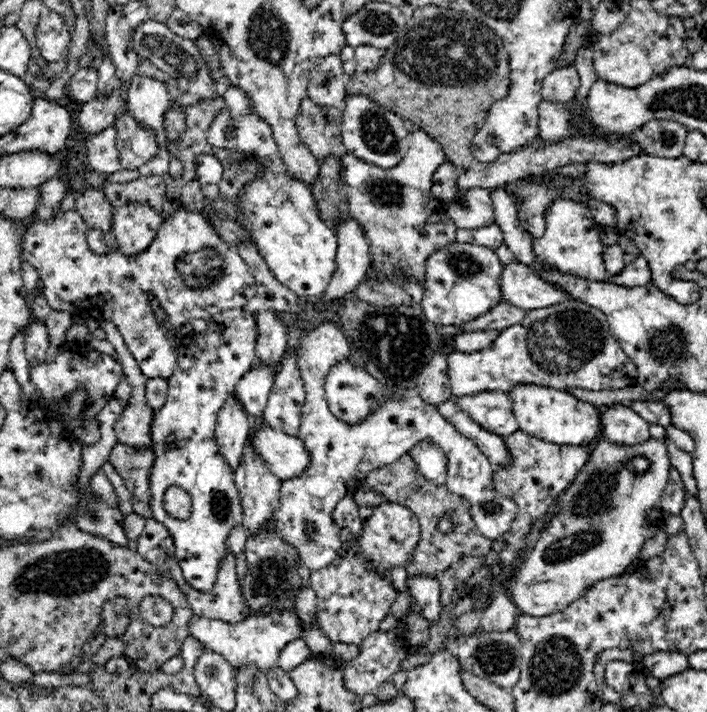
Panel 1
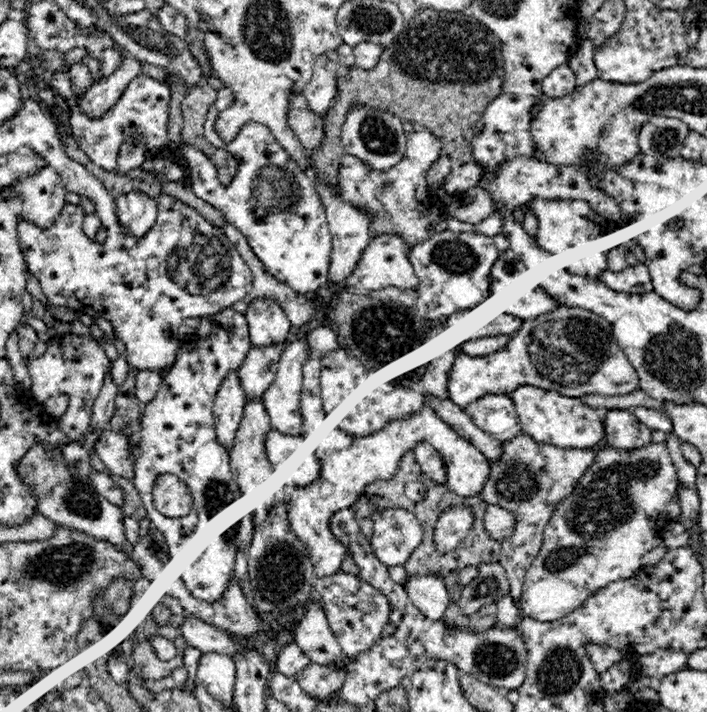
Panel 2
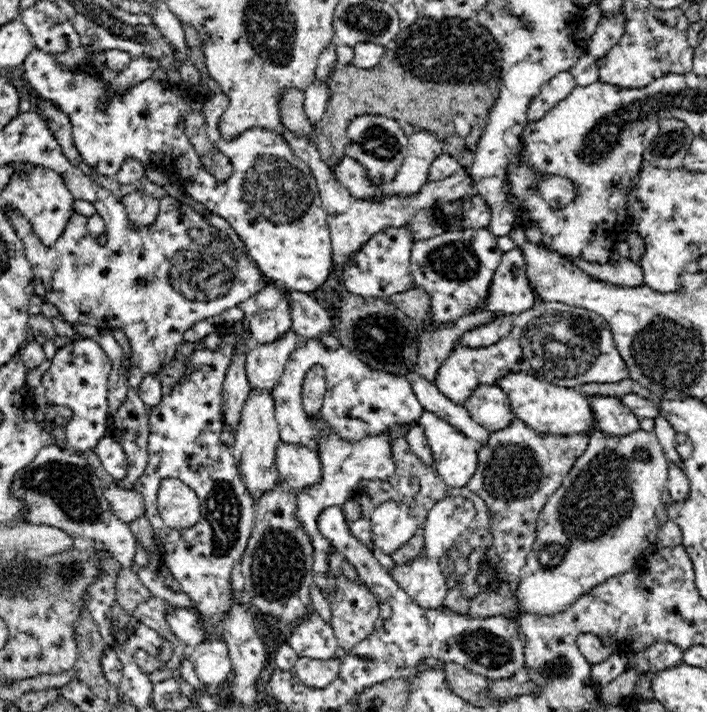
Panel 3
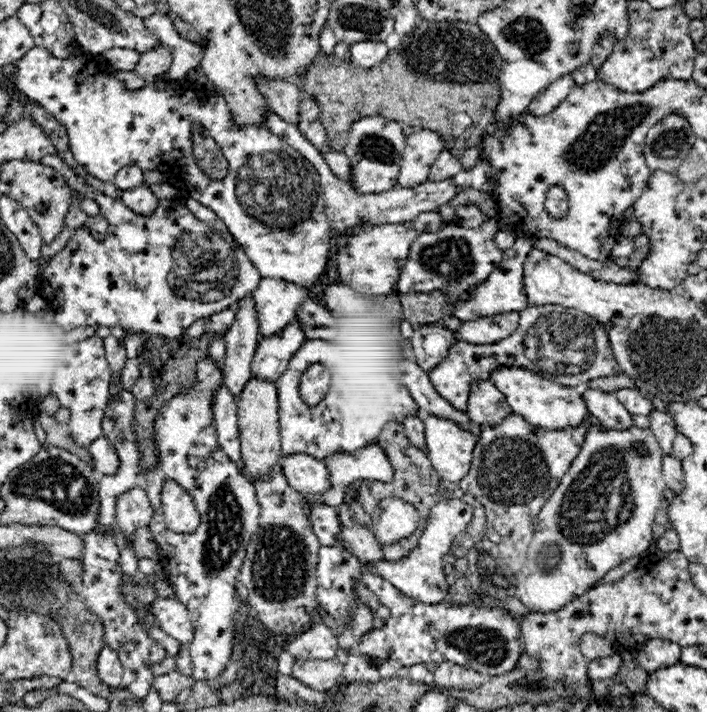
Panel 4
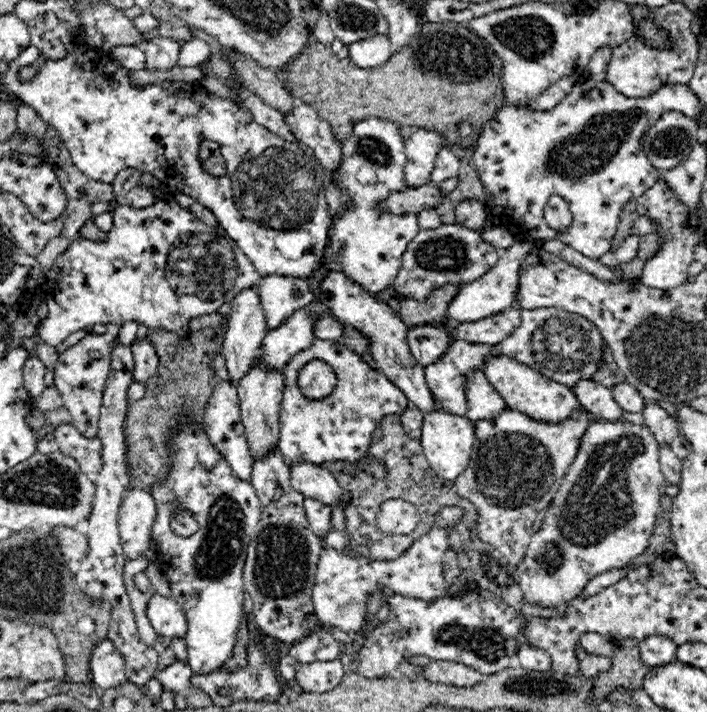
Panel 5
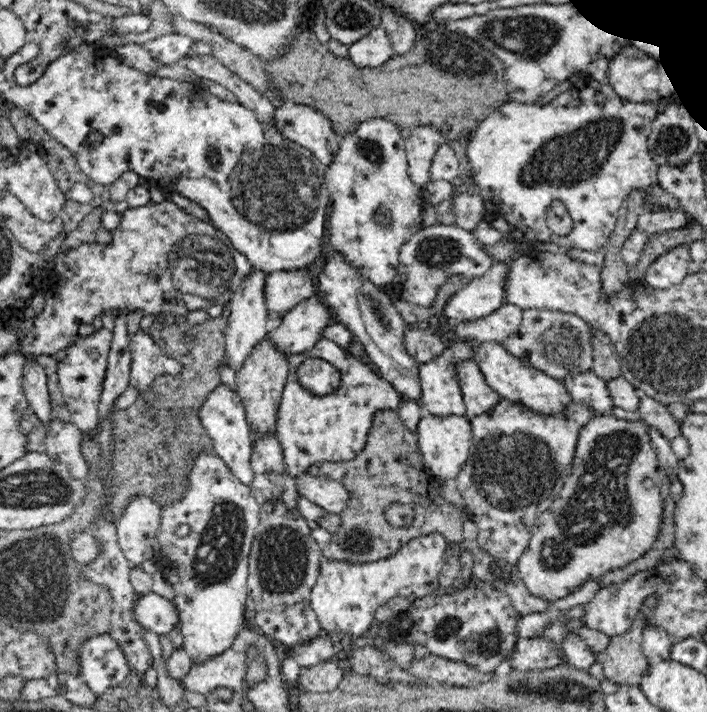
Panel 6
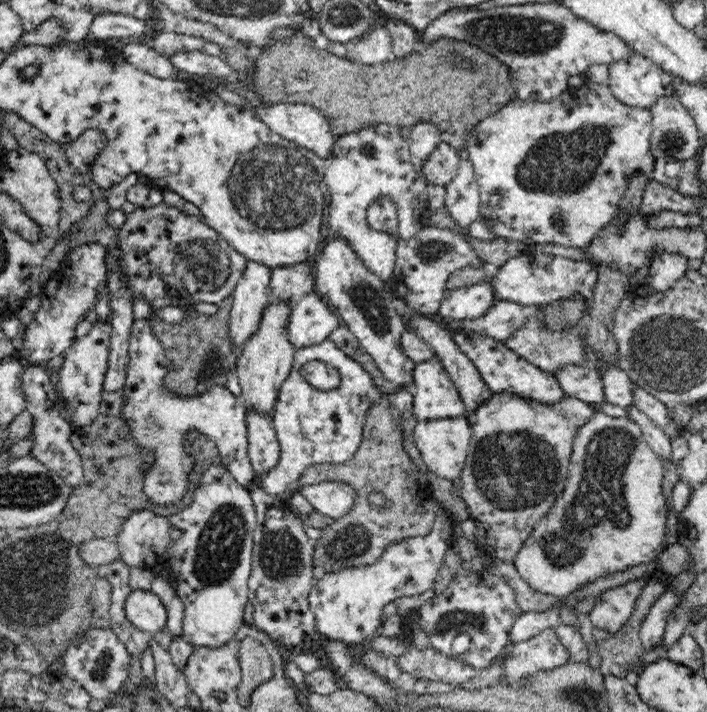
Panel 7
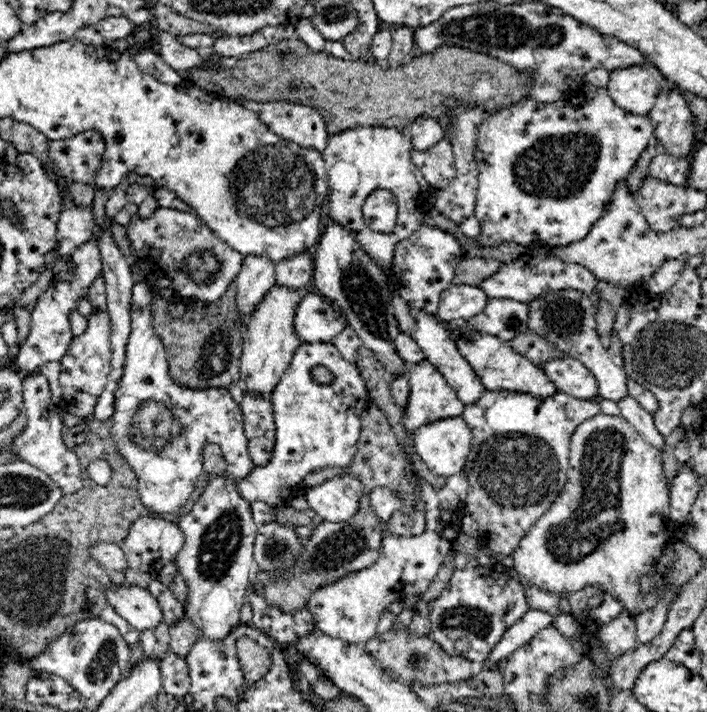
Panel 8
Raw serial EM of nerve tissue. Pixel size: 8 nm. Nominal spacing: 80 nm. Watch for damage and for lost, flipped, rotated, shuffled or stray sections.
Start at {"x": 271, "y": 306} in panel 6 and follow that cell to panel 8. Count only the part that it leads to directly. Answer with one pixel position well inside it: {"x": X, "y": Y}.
{"x": 295, "y": 272}

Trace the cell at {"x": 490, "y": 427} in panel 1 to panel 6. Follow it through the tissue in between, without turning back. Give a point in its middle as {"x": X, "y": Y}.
{"x": 478, "y": 397}

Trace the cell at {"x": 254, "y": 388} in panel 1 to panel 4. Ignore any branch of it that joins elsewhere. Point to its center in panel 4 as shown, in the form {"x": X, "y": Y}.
{"x": 274, "y": 353}

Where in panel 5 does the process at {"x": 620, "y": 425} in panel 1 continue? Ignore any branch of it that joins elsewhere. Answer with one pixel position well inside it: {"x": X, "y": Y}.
{"x": 598, "y": 400}

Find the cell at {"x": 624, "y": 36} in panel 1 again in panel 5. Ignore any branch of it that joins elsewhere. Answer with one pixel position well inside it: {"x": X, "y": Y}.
{"x": 637, "y": 70}

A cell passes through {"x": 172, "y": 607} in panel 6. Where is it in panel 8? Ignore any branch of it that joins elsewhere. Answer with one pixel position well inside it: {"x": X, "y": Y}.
{"x": 137, "y": 606}

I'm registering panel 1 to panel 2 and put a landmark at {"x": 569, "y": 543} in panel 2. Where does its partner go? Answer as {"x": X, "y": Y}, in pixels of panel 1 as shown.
{"x": 564, "y": 537}

